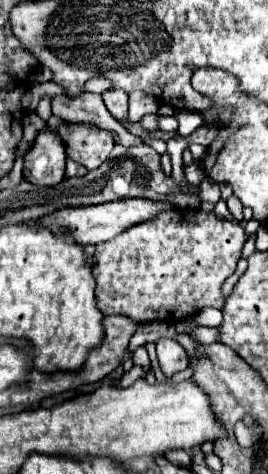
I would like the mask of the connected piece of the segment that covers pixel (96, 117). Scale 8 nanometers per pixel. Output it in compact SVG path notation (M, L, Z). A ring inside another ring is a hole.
M82 94L78 98L70 96L54 96L52 114L66 122L86 122L94 126L102 126L102 130L110 130L118 144L122 146L138 146L142 140L132 136L112 114L106 110L100 94Z

